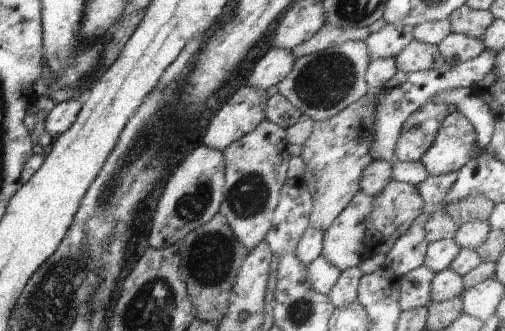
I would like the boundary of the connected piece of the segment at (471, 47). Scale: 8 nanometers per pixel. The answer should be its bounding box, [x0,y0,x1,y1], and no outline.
[438,32,485,65]

